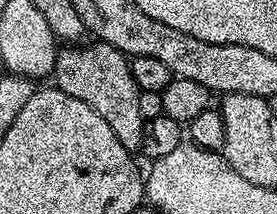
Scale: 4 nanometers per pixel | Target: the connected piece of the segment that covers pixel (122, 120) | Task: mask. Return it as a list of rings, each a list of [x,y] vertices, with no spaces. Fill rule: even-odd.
[[[99,40],[91,44],[93,46],[76,44],[57,53],[55,85],[62,92],[82,100],[82,104],[90,104],[90,108],[94,108],[94,112],[98,112],[98,116],[102,116],[102,120],[110,124],[114,136],[122,140],[122,148],[129,152],[139,151],[145,121],[138,112],[140,89],[138,84],[134,84],[129,55]]]

